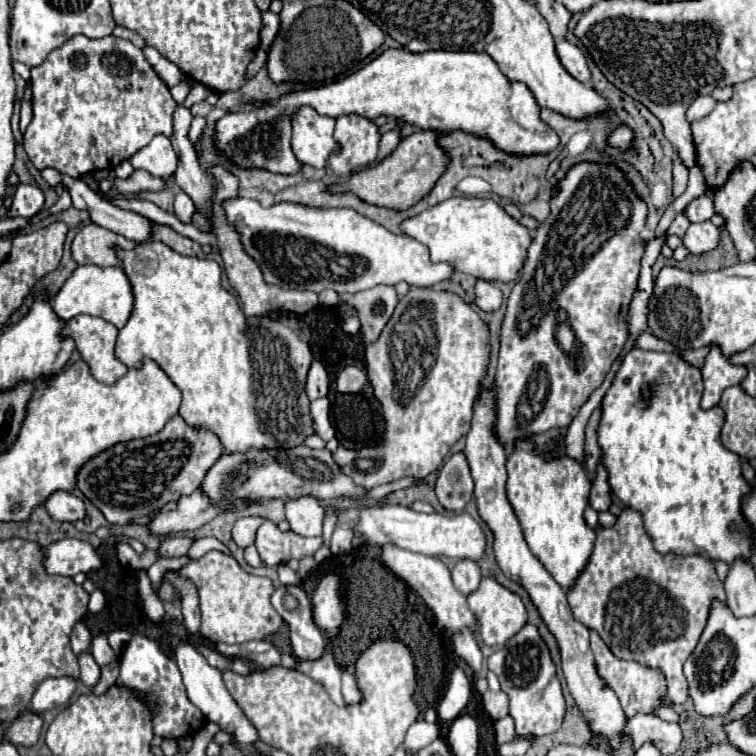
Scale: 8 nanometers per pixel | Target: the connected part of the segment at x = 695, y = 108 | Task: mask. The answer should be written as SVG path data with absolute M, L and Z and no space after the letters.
M698 96L698 98L692 102L692 106L688 108L686 118L688 118L690 122L696 122L696 120L704 118L708 112L712 112L714 106L716 106L716 100L714 100L712 96Z

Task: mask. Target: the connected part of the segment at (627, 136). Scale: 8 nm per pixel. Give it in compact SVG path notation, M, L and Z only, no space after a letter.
M620 126L620 128L614 130L614 134L610 136L610 144L612 144L612 146L620 146L620 148L630 148L632 136L634 136L634 132L632 132L630 128Z

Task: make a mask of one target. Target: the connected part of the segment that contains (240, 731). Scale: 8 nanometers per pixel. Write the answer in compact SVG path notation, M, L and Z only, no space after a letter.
M180 642L176 648L174 648L174 658L176 658L176 664L182 672L182 678L184 678L184 686L186 686L186 692L188 692L188 698L194 706L198 706L206 720L210 722L216 722L220 724L222 730L228 730L228 732L234 732L236 736L236 746L244 752L244 754L256 754L256 746L254 742L258 740L258 734L256 734L256 728L248 722L248 718L244 716L244 712L240 710L240 706L236 704L236 700L230 696L230 692L224 688L224 680L222 680L222 672L218 668L212 668L204 656L190 644L190 642Z

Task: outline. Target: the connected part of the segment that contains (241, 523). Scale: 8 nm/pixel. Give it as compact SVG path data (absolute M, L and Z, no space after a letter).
M248 516L248 518L240 518L234 528L232 528L232 540L240 546L240 548L248 548L254 544L254 536L256 536L256 528L260 528L260 524L264 522L264 518L258 516Z

